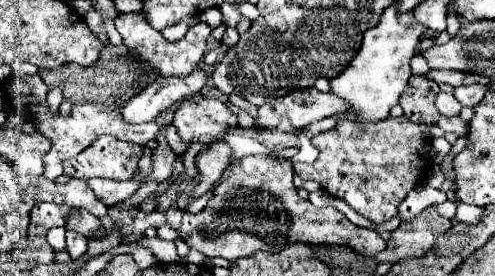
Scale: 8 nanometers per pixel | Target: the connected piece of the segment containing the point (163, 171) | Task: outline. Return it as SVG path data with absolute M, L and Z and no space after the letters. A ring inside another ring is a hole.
M164 131L158 135L158 147L152 151L152 173L148 175L148 177L144 177L144 179L140 179L140 175L136 175L138 179L134 179L134 181L138 181L140 185L144 185L144 183L152 183L152 181L156 181L156 183L162 183L162 181L166 181L168 177L170 177L170 173L172 173L172 163L174 163L174 159L176 159L176 155L174 155L174 151L170 149L170 145L168 145L168 141L164 139Z

